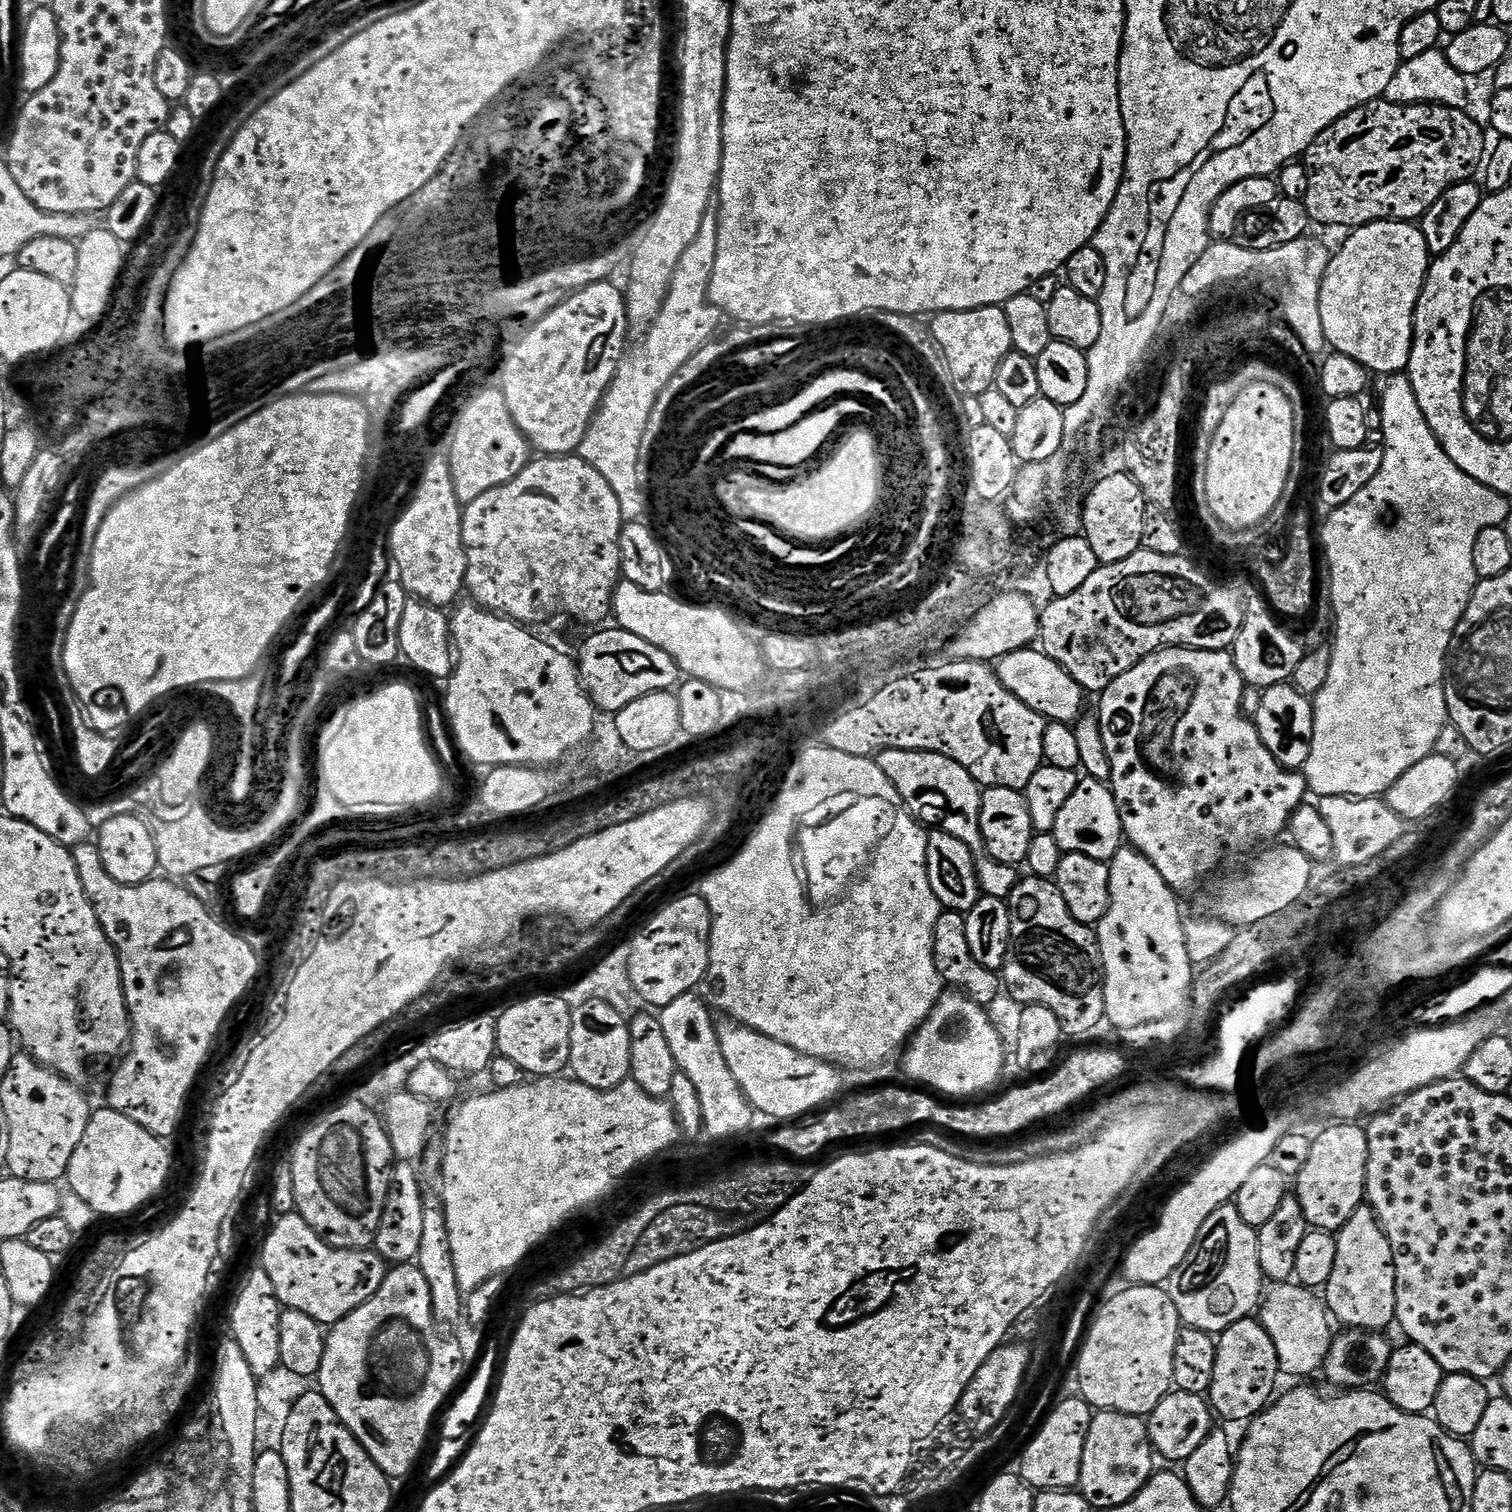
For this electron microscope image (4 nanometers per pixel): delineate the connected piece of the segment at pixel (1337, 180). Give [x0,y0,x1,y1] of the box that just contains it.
[1302,98,1485,230]

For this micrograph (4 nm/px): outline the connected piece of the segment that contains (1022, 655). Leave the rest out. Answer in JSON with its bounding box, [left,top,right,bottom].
[994,646,1085,725]

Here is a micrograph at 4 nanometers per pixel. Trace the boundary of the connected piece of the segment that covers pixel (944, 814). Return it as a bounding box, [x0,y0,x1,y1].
[878,748,1018,900]

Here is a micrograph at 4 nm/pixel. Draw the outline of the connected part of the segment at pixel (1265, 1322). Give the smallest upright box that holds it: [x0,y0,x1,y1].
[1258,1282,1334,1377]

